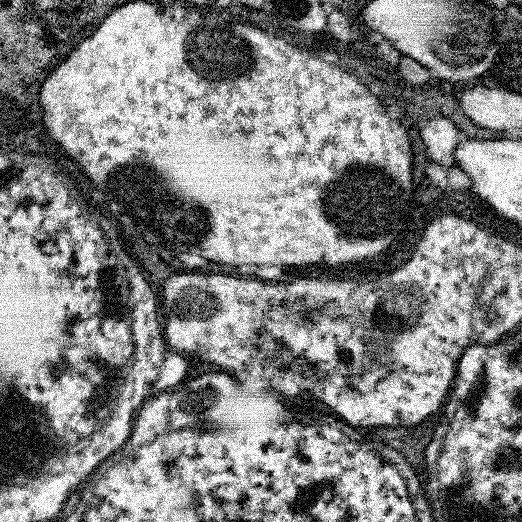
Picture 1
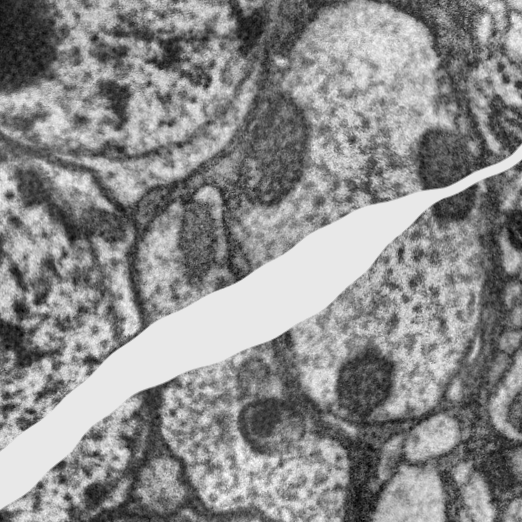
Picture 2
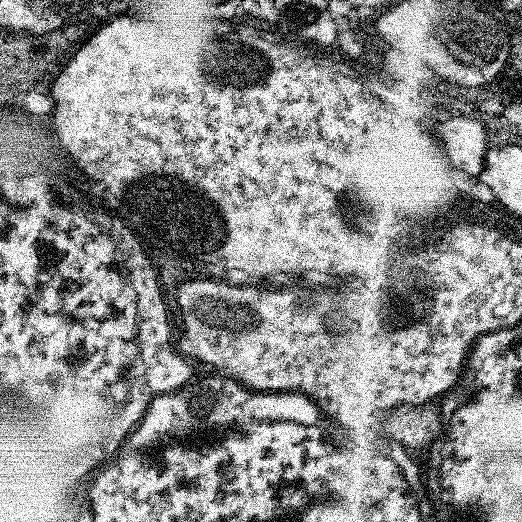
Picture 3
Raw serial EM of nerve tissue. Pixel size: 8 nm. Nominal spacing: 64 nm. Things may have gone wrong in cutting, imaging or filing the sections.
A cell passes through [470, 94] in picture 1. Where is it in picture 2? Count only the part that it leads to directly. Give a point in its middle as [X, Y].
[476, 497]

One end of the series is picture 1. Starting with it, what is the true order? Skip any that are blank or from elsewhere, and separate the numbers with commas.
1, 3, 2

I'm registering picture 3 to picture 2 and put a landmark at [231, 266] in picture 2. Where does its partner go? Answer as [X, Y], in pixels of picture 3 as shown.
[282, 292]

